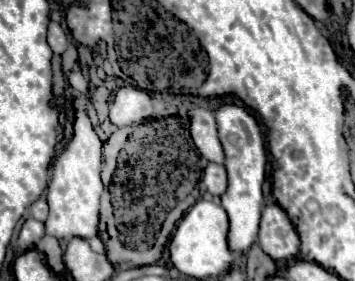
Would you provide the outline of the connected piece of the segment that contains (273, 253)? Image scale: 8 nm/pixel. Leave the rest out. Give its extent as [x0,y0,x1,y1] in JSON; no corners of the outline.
[258,205,300,261]

